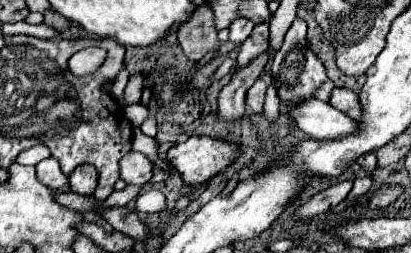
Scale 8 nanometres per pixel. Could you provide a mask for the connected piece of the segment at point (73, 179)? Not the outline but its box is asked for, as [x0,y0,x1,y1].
[69,164,99,196]

